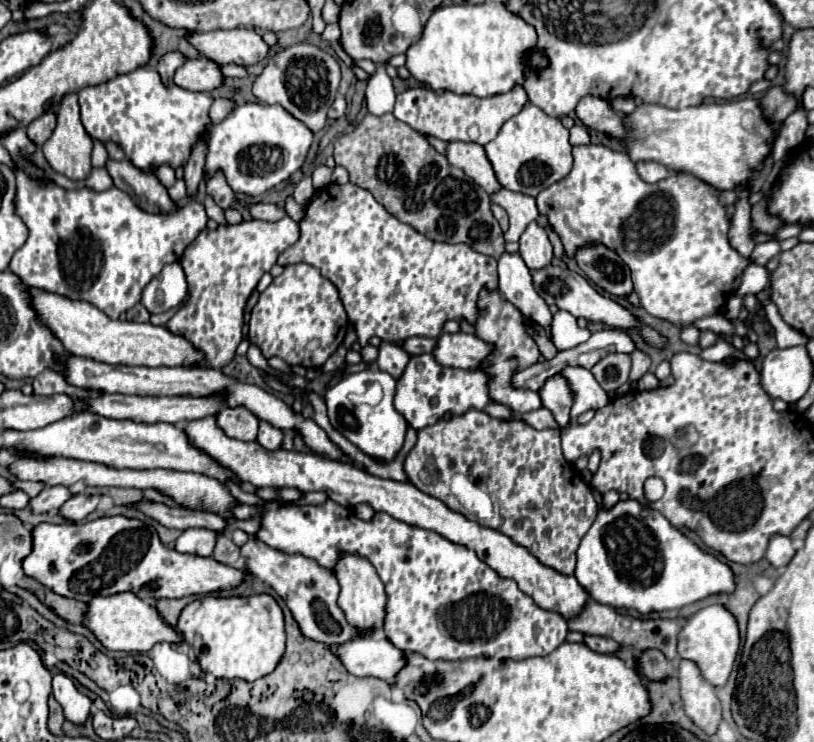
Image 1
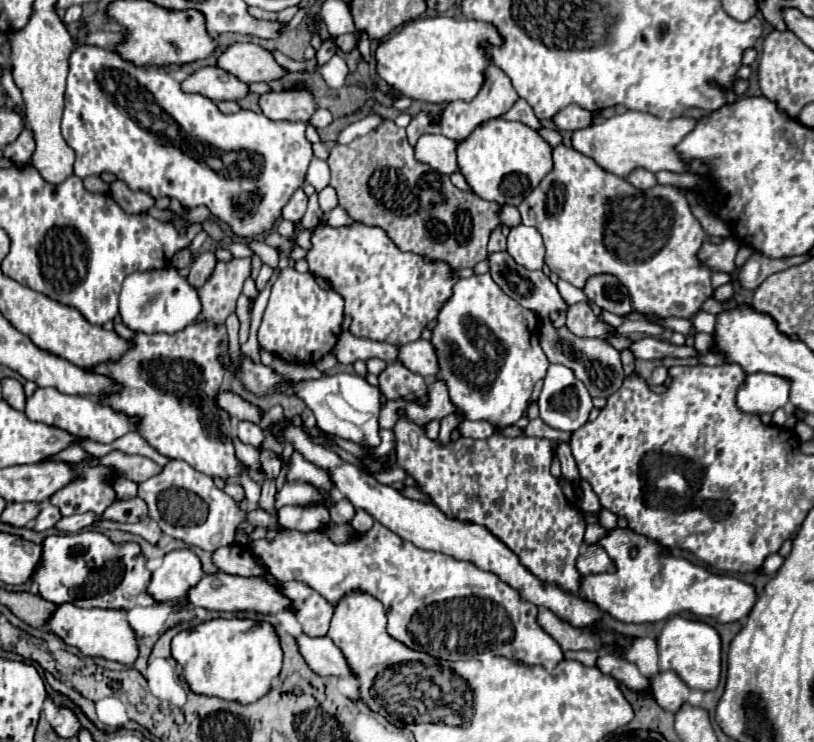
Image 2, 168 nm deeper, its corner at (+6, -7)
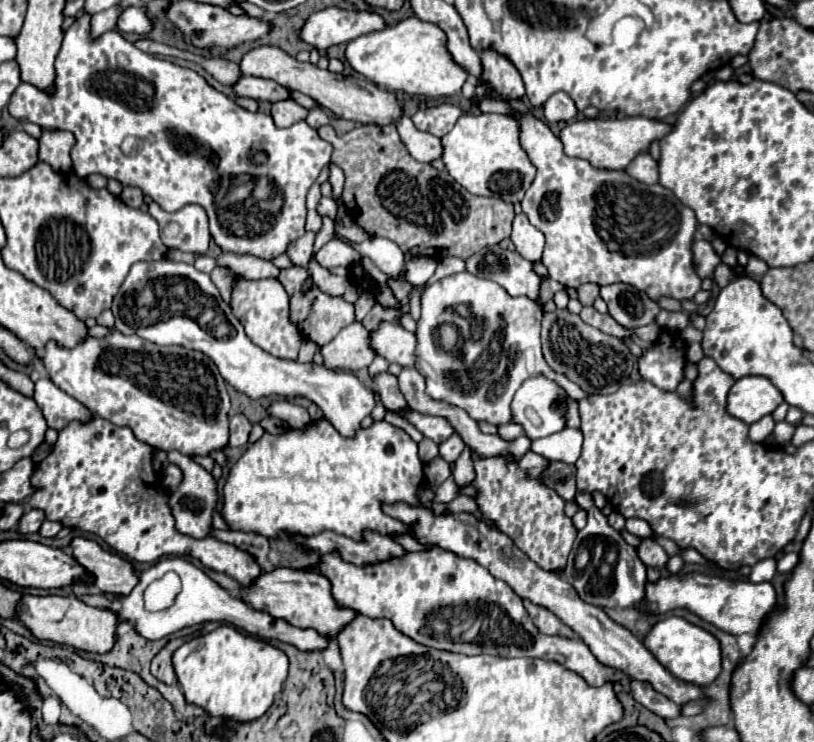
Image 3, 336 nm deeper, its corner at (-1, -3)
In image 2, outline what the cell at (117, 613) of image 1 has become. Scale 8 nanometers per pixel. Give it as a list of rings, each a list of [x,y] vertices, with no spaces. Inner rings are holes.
[[[64,603],[58,605],[48,625],[66,645],[78,647],[84,655],[104,657],[122,665],[132,665],[138,657],[138,637],[134,635],[130,623],[126,623],[124,609],[82,609],[74,607],[72,603]]]

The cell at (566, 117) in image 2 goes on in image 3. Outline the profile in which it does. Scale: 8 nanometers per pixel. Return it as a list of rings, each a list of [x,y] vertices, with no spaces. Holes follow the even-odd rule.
[[[563,91],[553,93],[545,103],[543,103],[543,113],[549,123],[557,121],[571,121],[577,115],[577,107],[571,101],[571,97]]]

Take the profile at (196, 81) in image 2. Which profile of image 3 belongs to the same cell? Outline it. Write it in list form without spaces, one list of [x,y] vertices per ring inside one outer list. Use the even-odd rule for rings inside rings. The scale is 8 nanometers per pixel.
[[[243,75],[233,85],[233,91],[239,97],[251,97],[251,99],[269,101],[269,103],[291,99],[291,91],[285,89],[285,87],[281,87],[279,83],[269,81],[269,79],[259,79],[259,77],[247,77],[247,75]]]

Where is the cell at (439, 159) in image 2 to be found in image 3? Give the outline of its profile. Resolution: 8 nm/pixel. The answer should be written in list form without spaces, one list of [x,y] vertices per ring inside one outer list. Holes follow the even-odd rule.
[[[405,117],[399,121],[397,131],[401,135],[401,143],[405,143],[405,149],[413,155],[413,159],[421,161],[421,163],[429,163],[433,159],[441,157],[441,141],[439,137],[419,131],[411,117]]]

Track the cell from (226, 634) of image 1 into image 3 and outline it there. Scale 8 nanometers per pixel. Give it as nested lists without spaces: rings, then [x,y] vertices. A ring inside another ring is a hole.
[[[219,625],[217,629],[187,641],[173,653],[173,669],[185,693],[185,701],[205,709],[213,717],[241,723],[255,721],[255,703],[257,711],[261,705],[265,707],[263,711],[273,705],[275,695],[287,679],[287,667],[289,661],[283,651],[257,637],[243,635],[233,625]]]

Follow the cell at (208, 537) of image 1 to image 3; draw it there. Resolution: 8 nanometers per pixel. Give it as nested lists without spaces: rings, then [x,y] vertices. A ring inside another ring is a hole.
[[[167,557],[167,559],[161,559],[157,561],[155,565],[151,565],[147,571],[175,571],[179,577],[181,577],[181,593],[175,601],[173,607],[165,609],[165,611],[159,611],[159,613],[149,613],[143,609],[143,589],[145,589],[145,571],[139,575],[139,581],[135,585],[135,589],[127,595],[115,595],[115,601],[121,603],[121,609],[117,611],[117,615],[121,619],[125,619],[127,623],[133,623],[135,631],[139,635],[143,635],[145,639],[161,639],[161,637],[167,637],[179,629],[185,629],[185,627],[191,627],[191,625],[197,625],[197,623],[205,623],[205,621],[223,621],[223,623],[231,623],[239,629],[245,629],[247,633],[251,635],[257,635],[257,637],[263,637],[263,639],[279,639],[283,643],[289,643],[289,645],[295,645],[297,649],[301,651],[317,651],[317,649],[323,649],[327,647],[329,639],[319,635],[317,631],[313,629],[299,629],[299,627],[293,627],[289,623],[285,623],[285,619],[277,619],[277,617],[271,617],[271,615],[265,615],[263,611],[253,611],[253,607],[249,607],[245,601],[239,601],[239,599],[233,599],[223,587],[219,587],[213,579],[209,579],[199,567],[195,567],[193,563],[181,559],[181,557]]]

